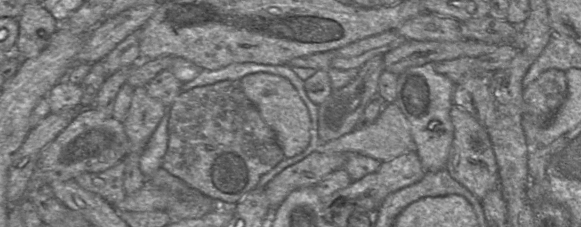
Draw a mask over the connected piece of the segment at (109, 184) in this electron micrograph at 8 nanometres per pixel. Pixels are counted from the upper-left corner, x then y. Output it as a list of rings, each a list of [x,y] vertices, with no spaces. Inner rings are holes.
[[[123,160],[103,172],[83,173],[75,180],[83,189],[101,196],[116,209],[126,196]]]

